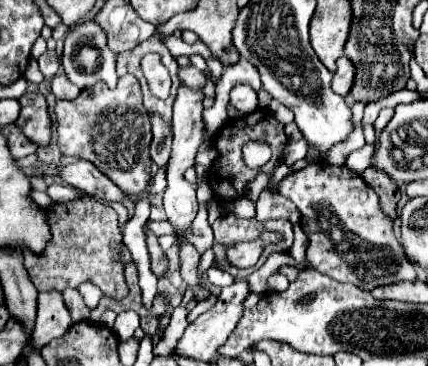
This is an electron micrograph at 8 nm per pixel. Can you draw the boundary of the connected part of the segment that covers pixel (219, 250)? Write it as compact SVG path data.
M218 217L216 223L211 225L214 234L213 251L216 253L216 261L220 263L220 269L230 273L235 279L245 279L256 269L259 269L268 258L268 253L260 256L256 265L250 269L239 269L226 259L228 247L244 241L260 239L260 235L268 229L266 223L258 223L256 219L236 219L236 217Z

